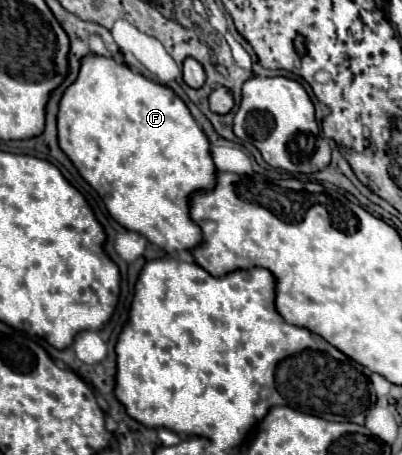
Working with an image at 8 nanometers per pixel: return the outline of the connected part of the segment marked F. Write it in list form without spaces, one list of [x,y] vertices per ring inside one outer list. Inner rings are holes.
[[[88,55],[82,59],[76,83],[70,85],[60,99],[58,141],[60,149],[100,193],[110,215],[122,227],[138,231],[166,253],[192,251],[202,245],[202,231],[190,219],[190,197],[196,191],[216,187],[216,165],[210,155],[208,137],[172,89],[134,73],[126,65],[118,65],[110,57]]]

